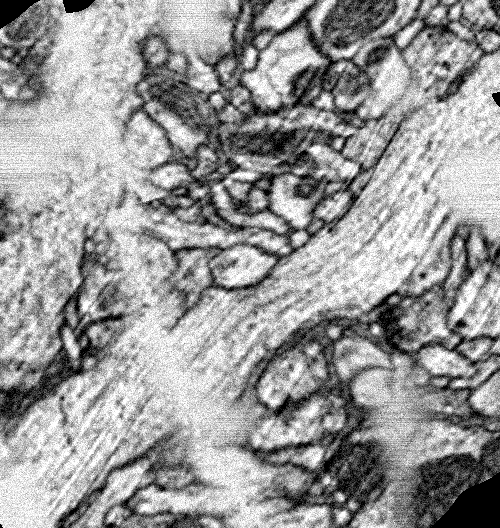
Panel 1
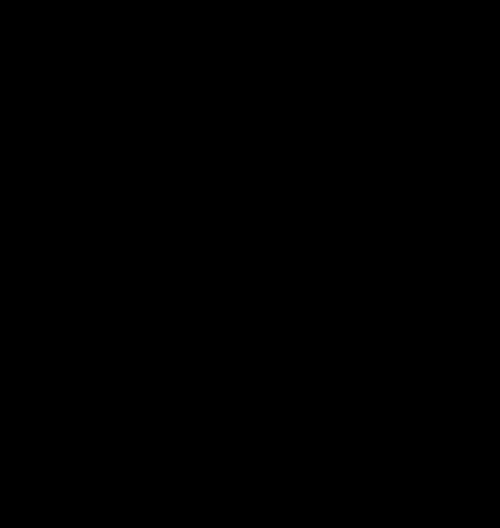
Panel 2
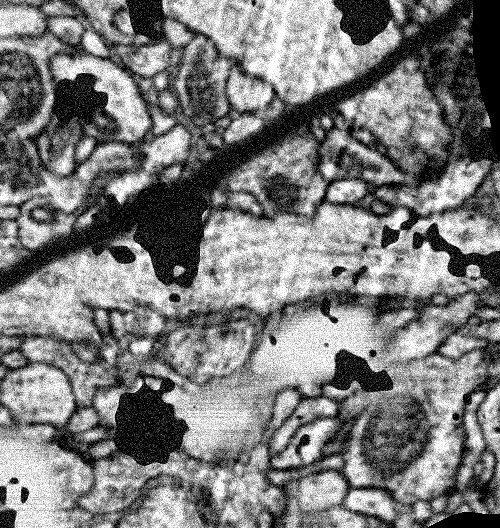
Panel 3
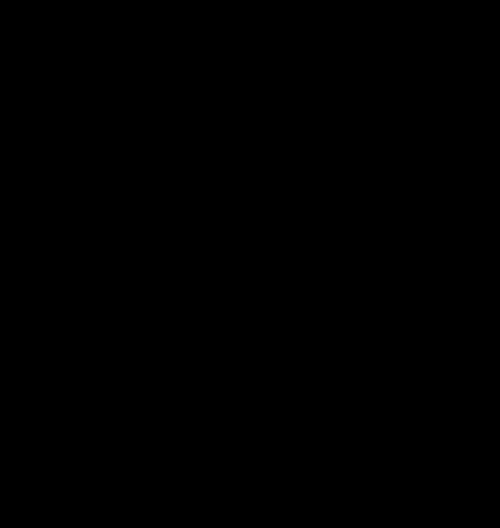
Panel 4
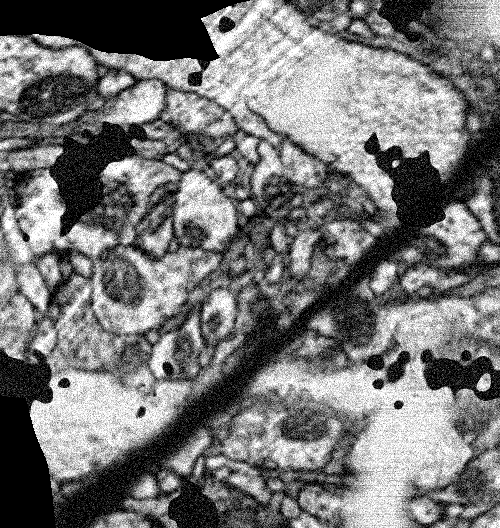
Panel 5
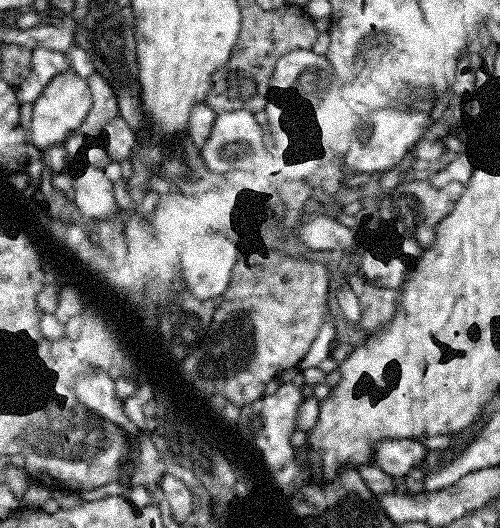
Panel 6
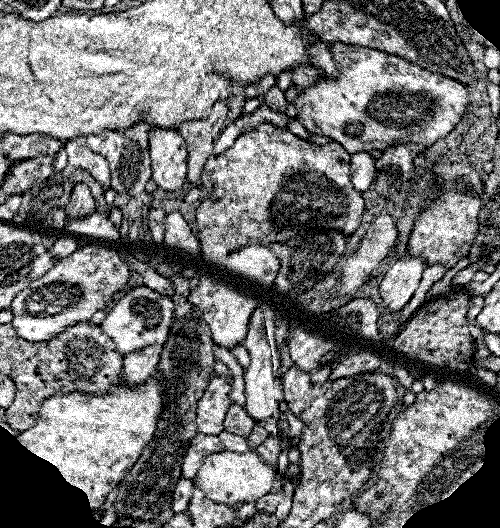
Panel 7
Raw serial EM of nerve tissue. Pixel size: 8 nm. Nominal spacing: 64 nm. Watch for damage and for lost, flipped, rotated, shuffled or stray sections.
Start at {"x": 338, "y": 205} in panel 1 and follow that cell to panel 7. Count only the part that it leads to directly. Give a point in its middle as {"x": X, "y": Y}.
{"x": 140, "y": 365}

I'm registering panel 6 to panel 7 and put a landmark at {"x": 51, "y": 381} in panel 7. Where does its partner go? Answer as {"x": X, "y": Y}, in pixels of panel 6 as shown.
{"x": 243, "y": 44}

